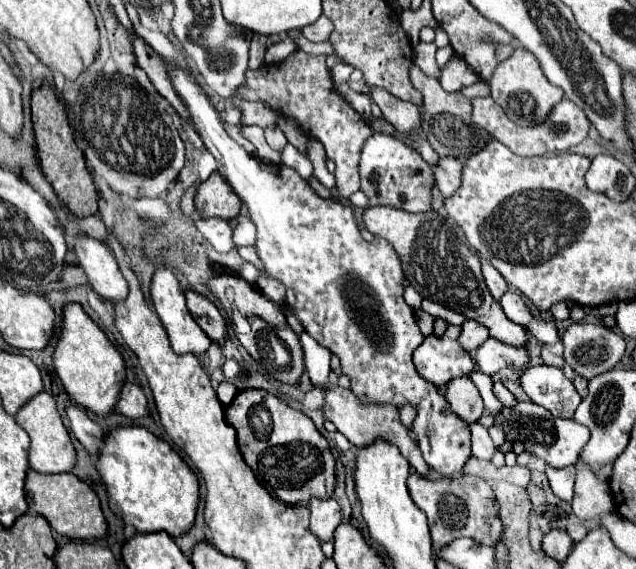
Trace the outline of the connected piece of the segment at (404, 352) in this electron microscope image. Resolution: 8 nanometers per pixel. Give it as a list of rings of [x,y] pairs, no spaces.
[[[170,67],[170,77],[178,95],[188,107],[194,129],[202,137],[206,149],[214,155],[218,173],[230,183],[242,203],[246,203],[248,215],[256,225],[256,253],[264,263],[264,269],[286,285],[286,303],[302,323],[304,331],[340,357],[342,373],[350,377],[350,389],[362,403],[396,405],[398,409],[400,403],[414,403],[416,419],[412,427],[424,461],[444,477],[460,473],[464,463],[470,459],[470,427],[452,411],[448,411],[450,405],[446,397],[440,395],[436,385],[422,379],[414,369],[412,353],[424,341],[424,335],[418,329],[414,309],[404,301],[404,273],[392,245],[378,237],[364,241],[352,207],[334,199],[318,197],[308,181],[304,181],[294,169],[286,165],[270,165],[248,155],[242,145],[226,135],[218,111],[212,107],[204,91],[180,69]]]

